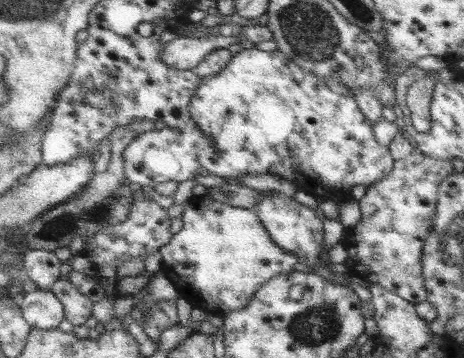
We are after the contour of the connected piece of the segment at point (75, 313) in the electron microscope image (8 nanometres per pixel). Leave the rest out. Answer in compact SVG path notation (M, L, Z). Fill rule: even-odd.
M66 275L58 281L51 290L63 302L66 313L66 320L73 325L84 325L86 319L92 315L92 299L86 297L82 291L72 286L71 278Z

